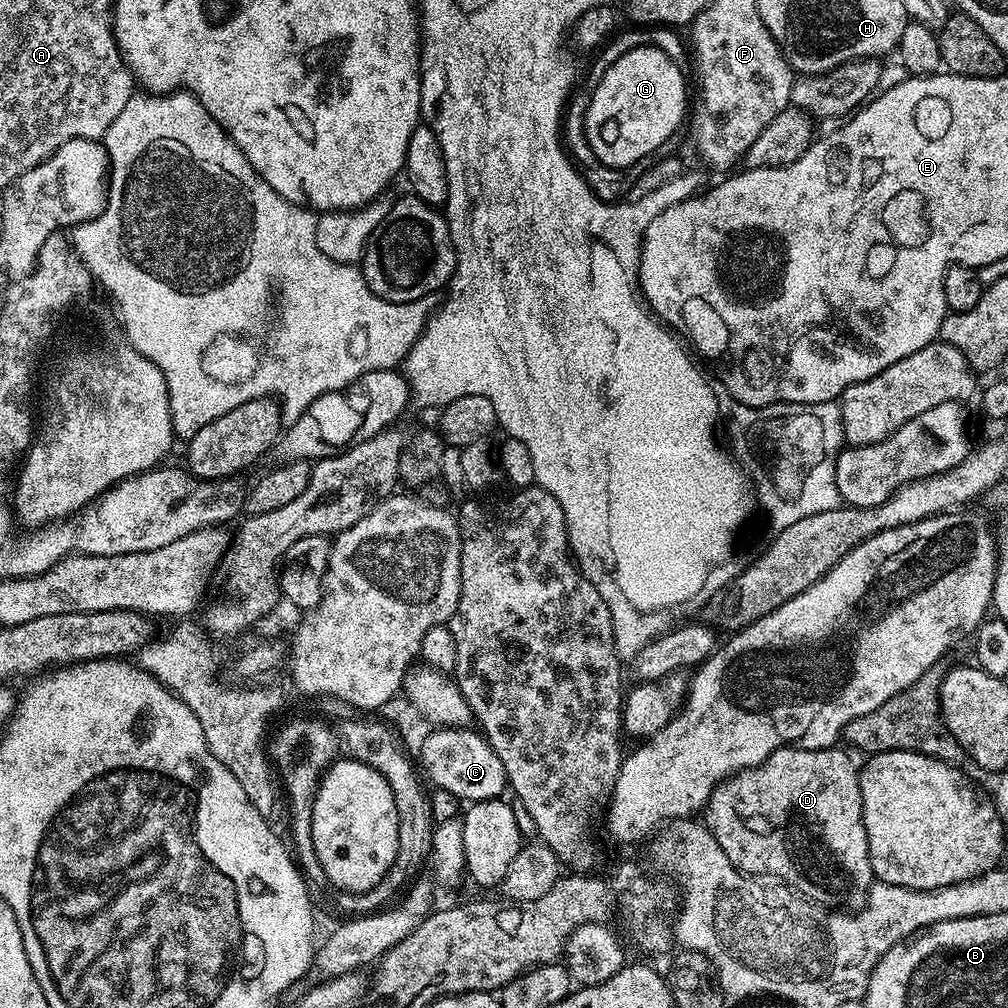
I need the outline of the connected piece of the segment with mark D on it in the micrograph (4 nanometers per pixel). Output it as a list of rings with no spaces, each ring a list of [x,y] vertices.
[[[840,746],[818,750],[789,747],[774,750],[763,764],[745,768],[720,783],[710,794],[702,820],[718,846],[722,846],[726,858],[730,858],[731,863],[736,860],[733,866],[739,872],[744,873],[747,868],[776,868],[776,872],[784,872],[781,880],[791,884],[813,904],[828,910],[841,906],[859,910],[868,903],[874,877],[862,818],[860,774],[858,764]]]

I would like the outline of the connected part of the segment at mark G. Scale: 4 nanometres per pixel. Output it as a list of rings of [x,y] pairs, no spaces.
[[[645,46],[622,54],[622,58],[618,58],[618,62],[614,62],[614,66],[606,70],[602,82],[598,82],[590,98],[590,106],[584,115],[588,145],[594,150],[599,163],[613,169],[630,167],[639,159],[649,156],[652,151],[660,150],[666,138],[681,131],[684,107],[688,104],[688,88],[684,85],[680,67],[677,61],[672,60],[662,50]]]

